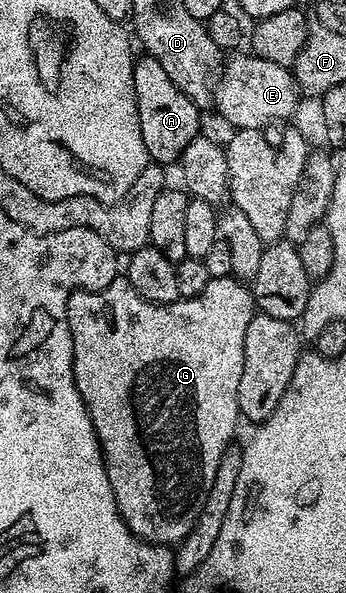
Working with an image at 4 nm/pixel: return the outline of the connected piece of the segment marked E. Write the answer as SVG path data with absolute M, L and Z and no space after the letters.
M241 51L224 62L213 87L213 105L217 113L238 129L260 129L285 121L297 109L299 90L297 81L286 66L271 63L271 59L254 57L252 52Z

